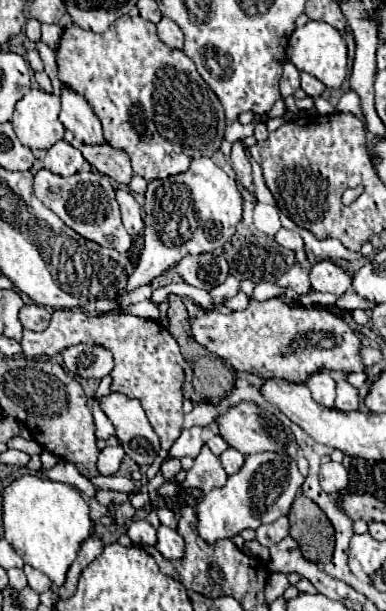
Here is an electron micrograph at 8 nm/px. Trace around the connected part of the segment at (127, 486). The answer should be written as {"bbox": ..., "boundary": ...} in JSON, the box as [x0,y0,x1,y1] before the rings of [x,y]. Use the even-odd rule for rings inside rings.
{"bbox":[90,475,134,493],"boundary":[[[96,475],[90,479],[92,485],[100,491],[100,489],[112,489],[120,493],[130,493],[134,489],[134,483],[132,479],[128,477],[120,477],[120,475],[112,475],[112,477],[102,477],[102,475]]]}

